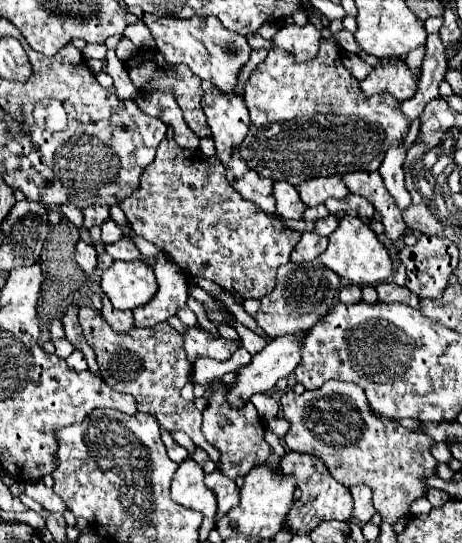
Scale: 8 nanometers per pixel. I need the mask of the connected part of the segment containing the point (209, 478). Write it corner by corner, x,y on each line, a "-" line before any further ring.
214,471
210,475
206,475
206,485
208,489
214,491
216,501
218,501
218,511
216,511
216,519
224,517
232,507
238,505
240,501
240,489
236,487
236,483
228,477
224,477
220,471

